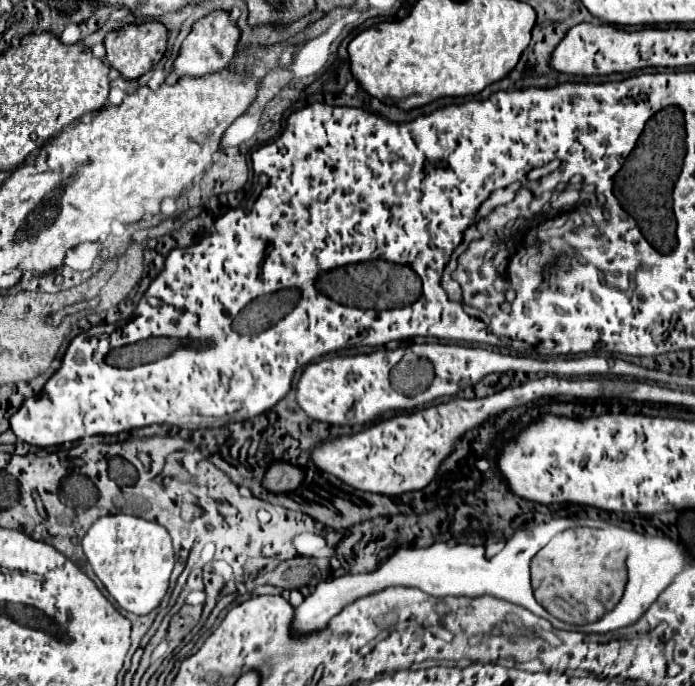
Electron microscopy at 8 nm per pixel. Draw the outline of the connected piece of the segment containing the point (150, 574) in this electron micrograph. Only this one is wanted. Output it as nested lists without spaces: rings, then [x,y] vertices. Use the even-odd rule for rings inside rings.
[[[134,515],[100,517],[84,535],[82,549],[96,577],[104,583],[110,597],[128,613],[148,615],[156,609],[168,591],[174,569],[174,549],[164,527]]]

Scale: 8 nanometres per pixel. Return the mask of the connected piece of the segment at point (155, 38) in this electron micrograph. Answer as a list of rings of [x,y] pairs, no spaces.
[[[148,21],[140,25],[124,25],[120,29],[114,29],[106,35],[104,45],[106,45],[106,59],[108,63],[118,69],[126,79],[138,79],[146,71],[150,71],[164,55],[166,51],[166,41],[168,41],[168,29],[160,21]]]

